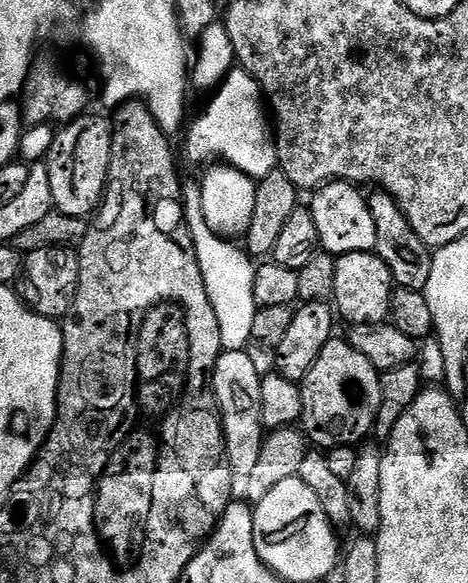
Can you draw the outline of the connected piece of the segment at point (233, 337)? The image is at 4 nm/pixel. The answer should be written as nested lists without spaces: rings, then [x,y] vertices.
[[[199,185],[183,187],[182,205],[184,221],[188,223],[188,231],[192,234],[192,247],[196,250],[198,268],[206,284],[206,296],[210,296],[214,316],[218,316],[221,347],[224,350],[245,349],[252,342],[254,316],[258,309],[254,300],[256,266],[253,259],[241,247],[240,251],[235,241],[220,237],[210,230],[202,210],[202,192]]]

